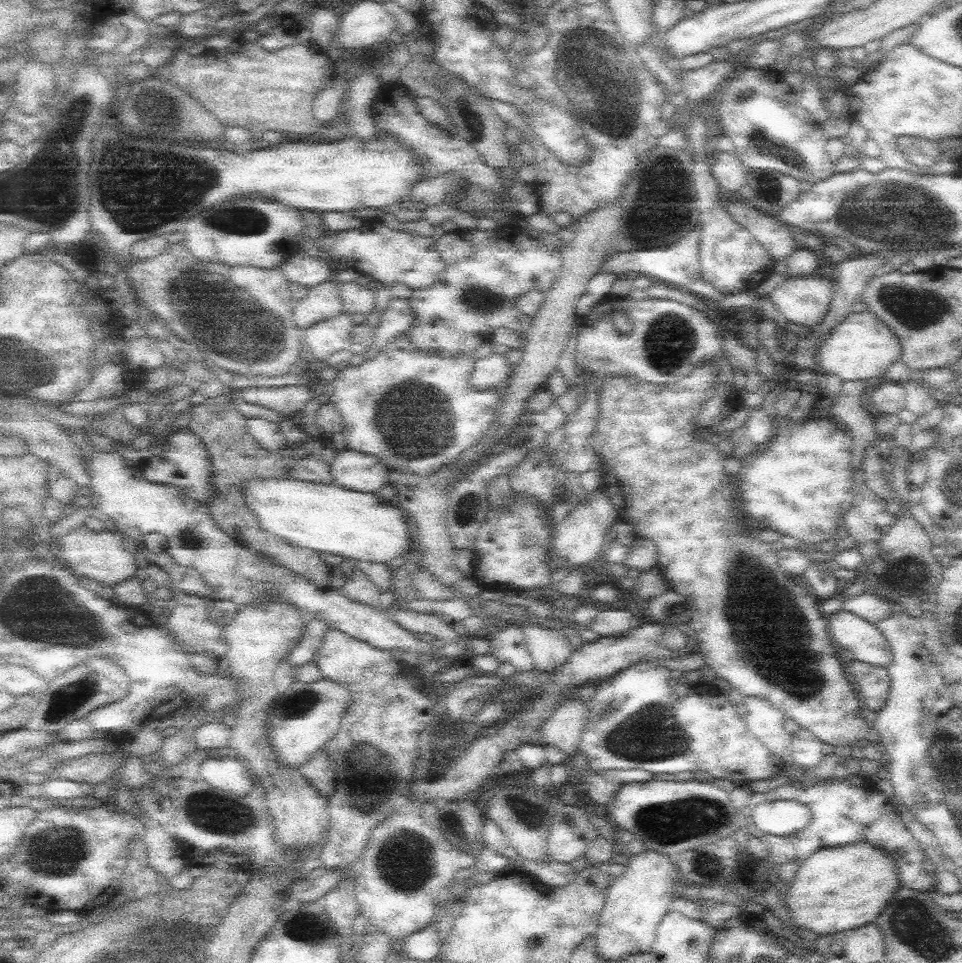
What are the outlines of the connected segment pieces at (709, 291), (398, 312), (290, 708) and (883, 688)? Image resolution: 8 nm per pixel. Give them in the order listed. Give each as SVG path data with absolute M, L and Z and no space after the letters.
M698 224L692 232L689 232L680 238L678 242L671 245L669 248L658 248L657 250L633 250L622 253L614 253L610 257L606 258L606 261L602 263L602 270L604 272L614 272L614 274L626 274L632 275L648 275L649 278L660 278L664 282L672 282L672 284L678 284L678 286L688 286L688 290L696 292L696 294L702 294L710 300L719 300L726 296L722 294L712 283L709 283L701 272L700 264L700 235L702 235L702 226Z
M406 298L392 299L381 315L380 323L375 330L374 345L364 354L366 360L378 354L382 346L392 342L398 334L405 334L414 322L414 310Z
M322 678L306 684L294 680L288 692L278 695L273 708L268 711L268 736L272 750L278 756L278 762L286 768L298 768L314 758L314 754L325 748L326 743L338 732L342 717L351 704L350 692L344 684L338 684L330 678Z
M856 659L846 666L847 671L852 672L852 674L856 676L856 678L853 678L852 680L858 680L855 687L863 707L880 712L880 710L882 710L882 706L884 706L886 701L888 701L891 692L891 676L888 667L870 665Z

